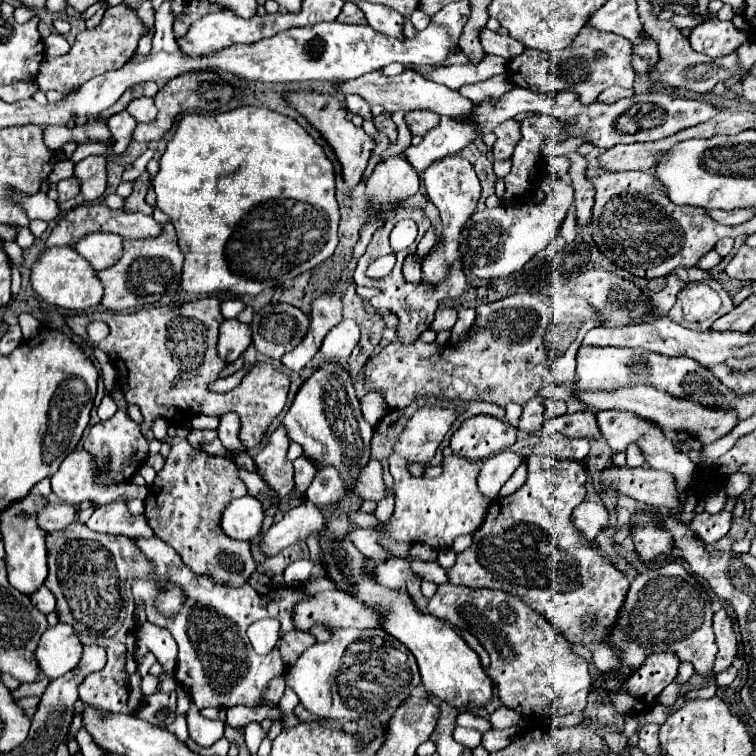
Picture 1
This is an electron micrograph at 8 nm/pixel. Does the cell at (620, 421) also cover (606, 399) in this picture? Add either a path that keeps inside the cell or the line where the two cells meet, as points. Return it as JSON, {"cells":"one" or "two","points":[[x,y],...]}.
{"cells":"two","points":[[597,411],[616,409],[633,412],[638,416],[644,417],[646,420],[655,421],[656,424],[663,428],[665,433],[672,435]]}

